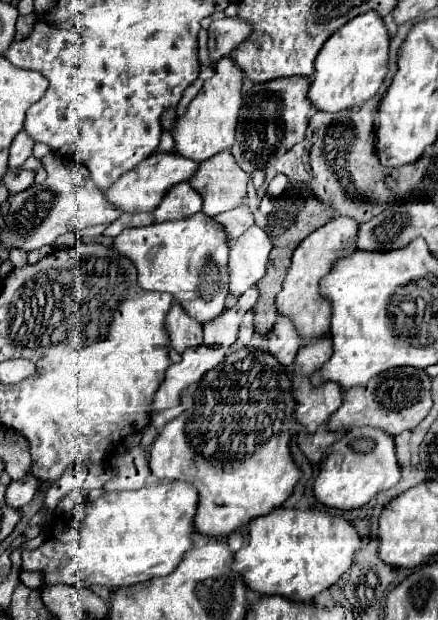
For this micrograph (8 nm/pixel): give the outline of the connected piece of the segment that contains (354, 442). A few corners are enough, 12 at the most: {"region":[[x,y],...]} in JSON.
{"region":[[358,427],[332,445],[320,503],[356,509],[400,481],[396,443]]}

